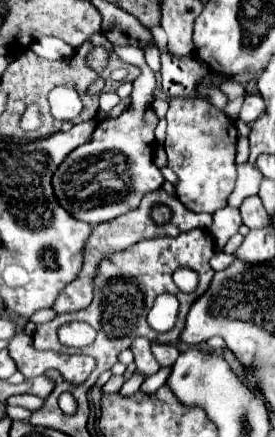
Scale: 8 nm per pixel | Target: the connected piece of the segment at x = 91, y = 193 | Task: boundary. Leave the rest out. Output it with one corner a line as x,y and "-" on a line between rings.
114,45
114,53
126,63
138,65
142,71
140,77
134,81
132,105
120,117
100,121
90,141
74,149
54,173
54,191
60,205
68,209
68,213
76,215
76,219
92,225
112,221
136,209
146,193
160,189
164,183
160,169
152,161
154,129
158,125
158,117
152,109
156,75
148,67
142,49
134,45

